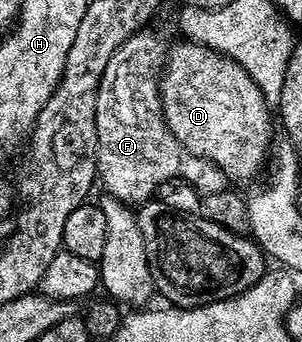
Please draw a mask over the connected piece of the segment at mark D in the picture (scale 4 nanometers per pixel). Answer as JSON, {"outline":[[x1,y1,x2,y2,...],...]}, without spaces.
{"outline":[[180,41,175,49,173,46,167,52,164,68,160,73,162,113,167,127,192,156,200,156,215,164,224,173,227,182,252,180,261,171,262,164,268,161,268,154,272,149,271,106,267,104,262,90,249,77,244,67,233,59,194,41]]}

